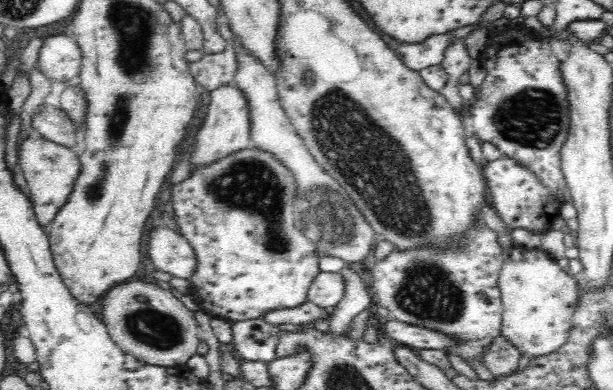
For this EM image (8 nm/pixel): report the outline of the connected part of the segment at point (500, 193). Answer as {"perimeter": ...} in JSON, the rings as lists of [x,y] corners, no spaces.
{"perimeter":[[[503,156],[497,160],[483,164],[491,206],[506,226],[511,229],[531,230],[543,233],[560,218],[563,202],[542,182],[531,167],[523,165],[518,159]]]}

